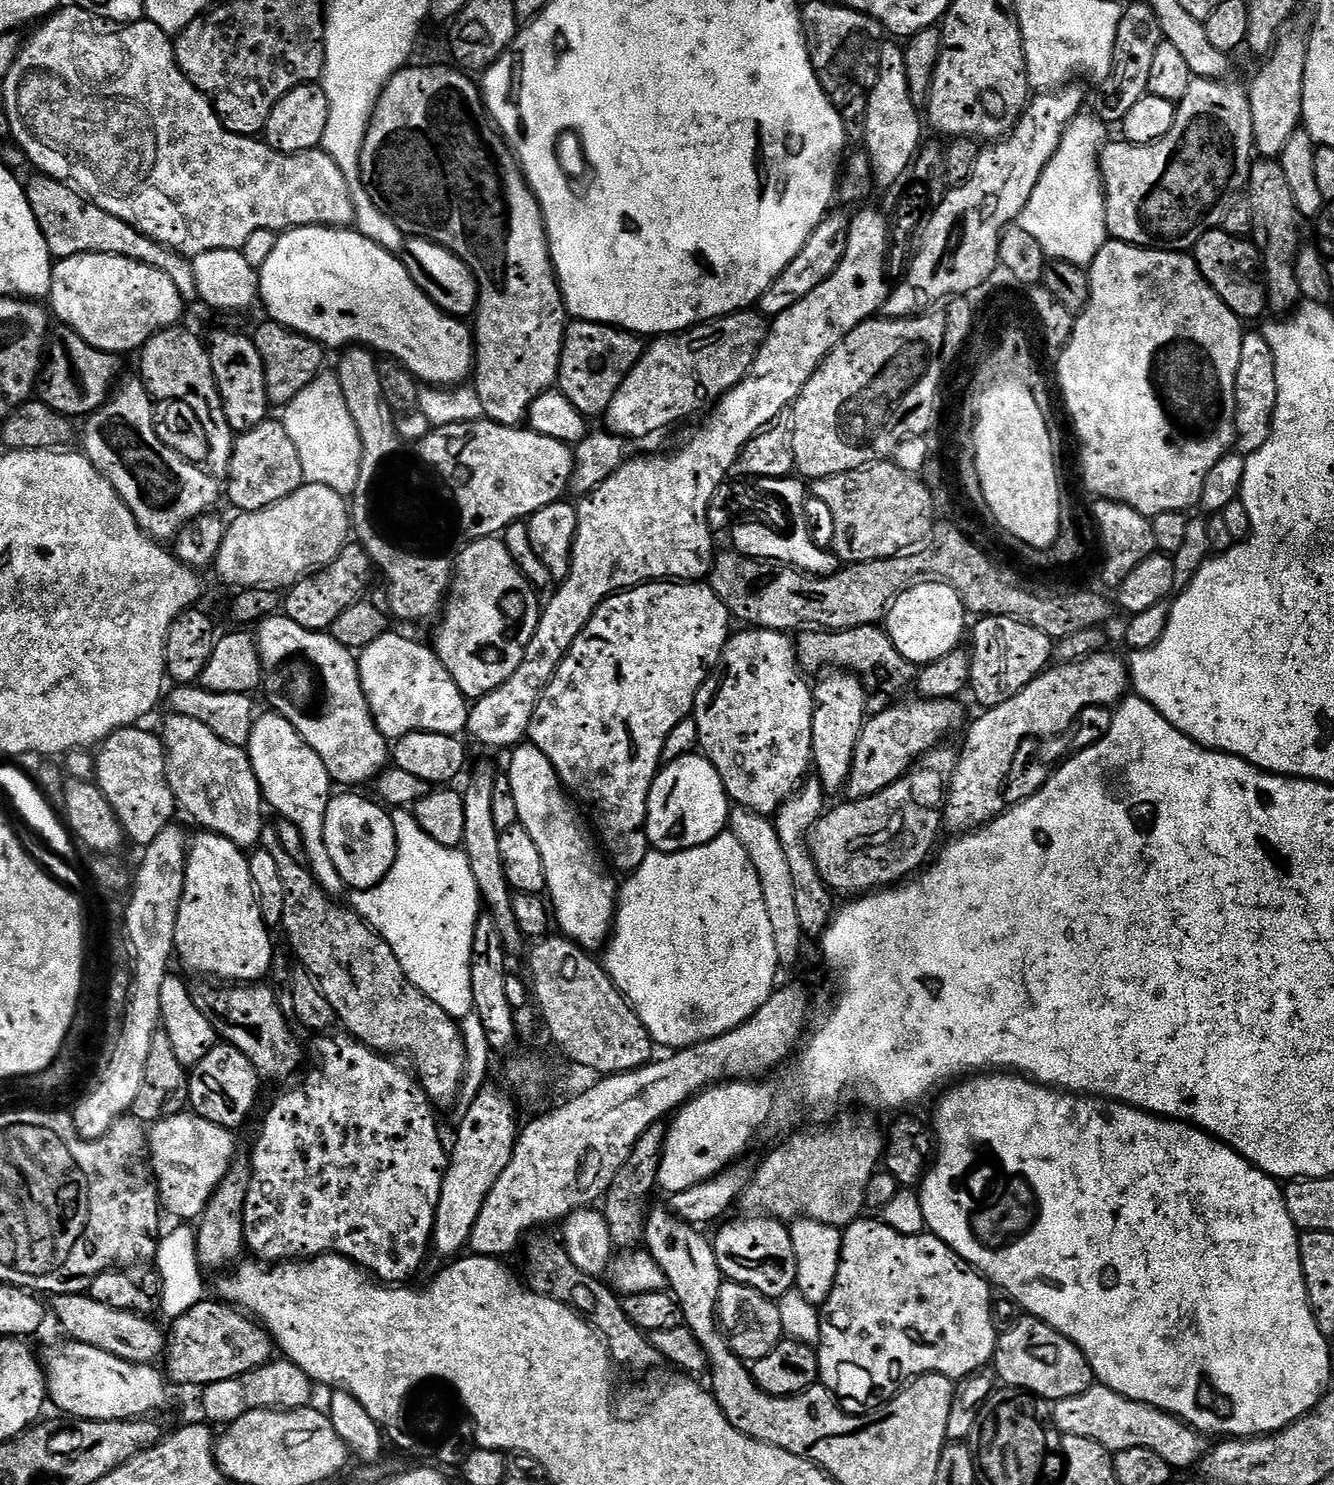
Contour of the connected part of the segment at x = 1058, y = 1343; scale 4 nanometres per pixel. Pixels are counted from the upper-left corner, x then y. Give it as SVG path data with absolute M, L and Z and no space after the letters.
M1025 1315L1013 1328L999 1333L995 1364L994 1372L1001 1385L1021 1388L1023 1392L1031 1392L1049 1402L1077 1396L1094 1386L1092 1367L1084 1357L1084 1351L1070 1342L1070 1338L1034 1316Z

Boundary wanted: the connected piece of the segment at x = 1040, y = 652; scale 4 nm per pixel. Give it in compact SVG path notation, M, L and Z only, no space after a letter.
M981 616L975 623L970 628L972 665L968 683L973 698L981 704L979 707L987 710L1010 702L1014 694L1030 686L1053 663L1054 642L1042 630L1009 616Z

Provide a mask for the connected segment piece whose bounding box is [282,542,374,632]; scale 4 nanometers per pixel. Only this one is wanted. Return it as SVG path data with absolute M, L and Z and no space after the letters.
M349 542L344 545L344 549L340 552L340 555L336 557L336 559L330 561L328 564L325 564L323 568L319 569L311 578L305 578L303 580L297 580L295 584L291 585L287 589L286 595L283 597L282 600L282 612L283 615L289 616L291 620L294 622L298 622L298 626L302 626L306 630L310 630L311 632L322 632L328 629L331 629L332 623L334 622L334 618L338 618L338 614L342 614L342 610L346 610L346 606L350 606L351 604L356 603L357 600L361 599L362 593L360 592L363 590L364 587L368 584L368 579L371 578L373 572L374 576L374 565L372 563L371 558L368 556L367 550L361 546L358 542Z

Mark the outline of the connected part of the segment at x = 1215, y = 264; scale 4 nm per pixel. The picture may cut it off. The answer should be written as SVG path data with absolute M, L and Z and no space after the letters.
M1209 230L1196 243L1194 255L1206 282L1241 321L1256 320L1266 312L1268 294L1264 291L1264 270L1260 262L1260 252L1251 239L1231 236L1222 230Z

